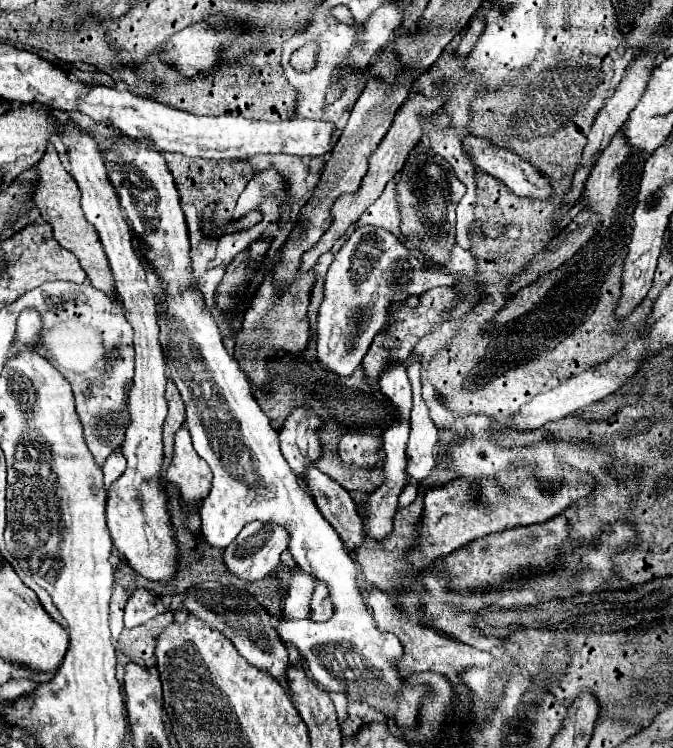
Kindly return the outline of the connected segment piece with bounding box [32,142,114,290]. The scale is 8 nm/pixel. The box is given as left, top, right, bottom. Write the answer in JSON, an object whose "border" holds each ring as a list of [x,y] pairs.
{"border":[[[48,142],[48,148],[46,148],[46,154],[42,156],[42,160],[34,168],[38,170],[38,178],[34,180],[36,182],[36,186],[34,186],[36,192],[32,194],[32,204],[34,204],[34,208],[40,210],[42,220],[46,220],[52,226],[54,240],[60,246],[68,248],[80,260],[80,264],[84,266],[92,286],[102,288],[102,290],[114,290],[114,278],[112,278],[112,272],[108,270],[108,260],[106,260],[102,242],[98,238],[98,232],[86,220],[84,210],[80,206],[80,190],[78,190],[76,182],[72,180],[72,176],[62,166],[62,162],[58,158],[58,152],[54,150],[54,146],[50,142]]]}

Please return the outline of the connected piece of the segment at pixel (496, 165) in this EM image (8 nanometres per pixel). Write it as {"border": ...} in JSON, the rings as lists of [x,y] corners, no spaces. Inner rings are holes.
{"border":[[[468,136],[468,138],[464,138],[464,150],[474,158],[474,164],[478,168],[482,168],[486,174],[502,180],[516,196],[524,196],[528,200],[544,200],[544,202],[548,202],[554,196],[554,188],[552,188],[550,178],[544,176],[530,160],[518,156],[514,150],[502,148],[486,136]]]}

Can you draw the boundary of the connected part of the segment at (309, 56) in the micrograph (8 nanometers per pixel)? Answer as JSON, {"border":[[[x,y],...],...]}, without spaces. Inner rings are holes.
{"border":[[[318,40],[306,42],[302,48],[294,50],[290,56],[290,64],[296,72],[310,72],[315,66],[316,55],[318,54]]]}

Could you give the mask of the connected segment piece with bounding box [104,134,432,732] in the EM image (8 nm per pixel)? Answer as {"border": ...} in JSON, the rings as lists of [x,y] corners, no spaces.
{"border":[[[118,134],[112,138],[110,146],[104,150],[104,162],[108,170],[108,180],[112,182],[118,200],[126,212],[128,222],[132,224],[132,230],[150,246],[150,252],[146,258],[154,264],[154,272],[168,282],[168,294],[170,302],[164,308],[164,316],[160,320],[160,342],[162,348],[166,350],[166,370],[168,376],[176,382],[184,404],[186,404],[186,426],[192,434],[192,444],[194,450],[208,462],[212,468],[214,480],[212,480],[212,490],[206,502],[200,506],[200,516],[202,516],[202,536],[204,540],[218,550],[224,550],[230,542],[236,540],[240,530],[254,520],[270,522],[288,532],[288,548],[286,552],[294,558],[296,566],[314,576],[316,580],[324,582],[328,586],[332,604],[334,604],[334,614],[330,620],[312,624],[312,620],[294,620],[288,616],[280,616],[276,624],[276,634],[278,638],[294,646],[300,656],[304,658],[312,678],[324,686],[326,690],[342,692],[354,700],[368,702],[372,708],[382,712],[384,716],[392,718],[400,728],[414,732],[420,722],[420,704],[432,694],[428,684],[410,684],[398,676],[398,668],[394,666],[402,656],[404,656],[404,646],[402,642],[388,632],[380,632],[380,628],[374,624],[374,614],[368,610],[368,604],[364,602],[362,590],[358,586],[358,570],[352,558],[348,558],[348,552],[344,550],[344,544],[340,542],[340,536],[332,526],[322,518],[320,510],[316,508],[312,496],[306,492],[304,486],[300,486],[298,478],[292,474],[288,462],[284,460],[278,444],[278,432],[272,430],[268,416],[262,412],[258,402],[252,396],[250,382],[246,374],[240,370],[238,362],[230,358],[222,344],[222,336],[218,330],[218,324],[210,310],[204,308],[202,298],[198,296],[196,290],[192,290],[192,266],[190,266],[190,256],[188,256],[188,226],[184,212],[180,208],[180,196],[174,188],[172,174],[166,168],[164,154],[156,150],[156,146],[148,138],[130,138],[126,134]]]}

